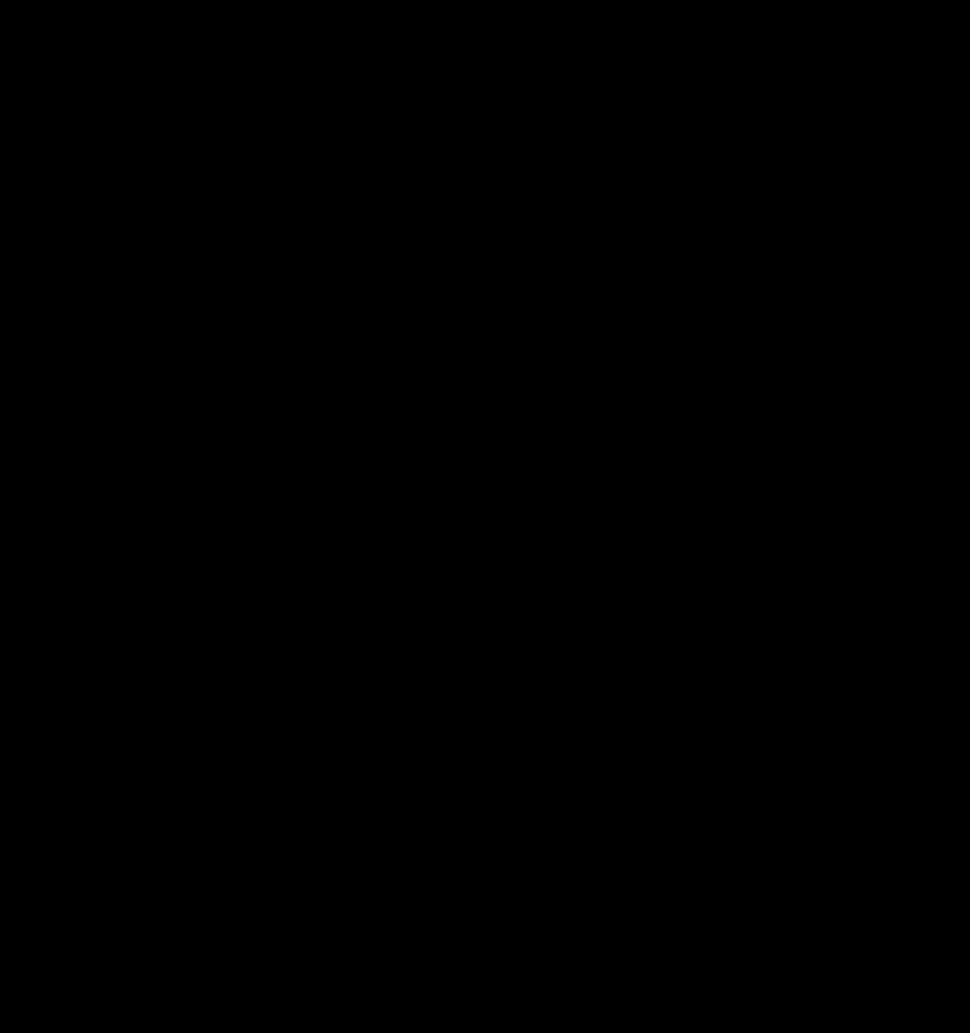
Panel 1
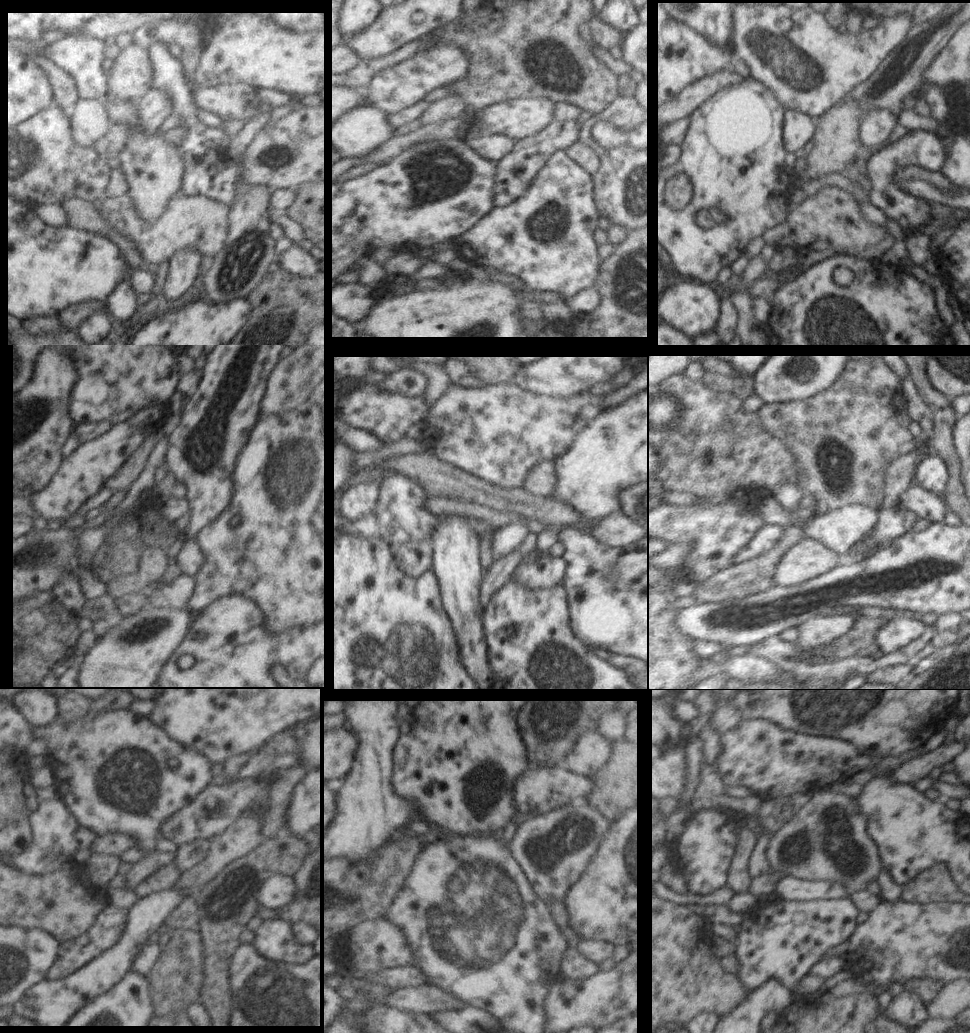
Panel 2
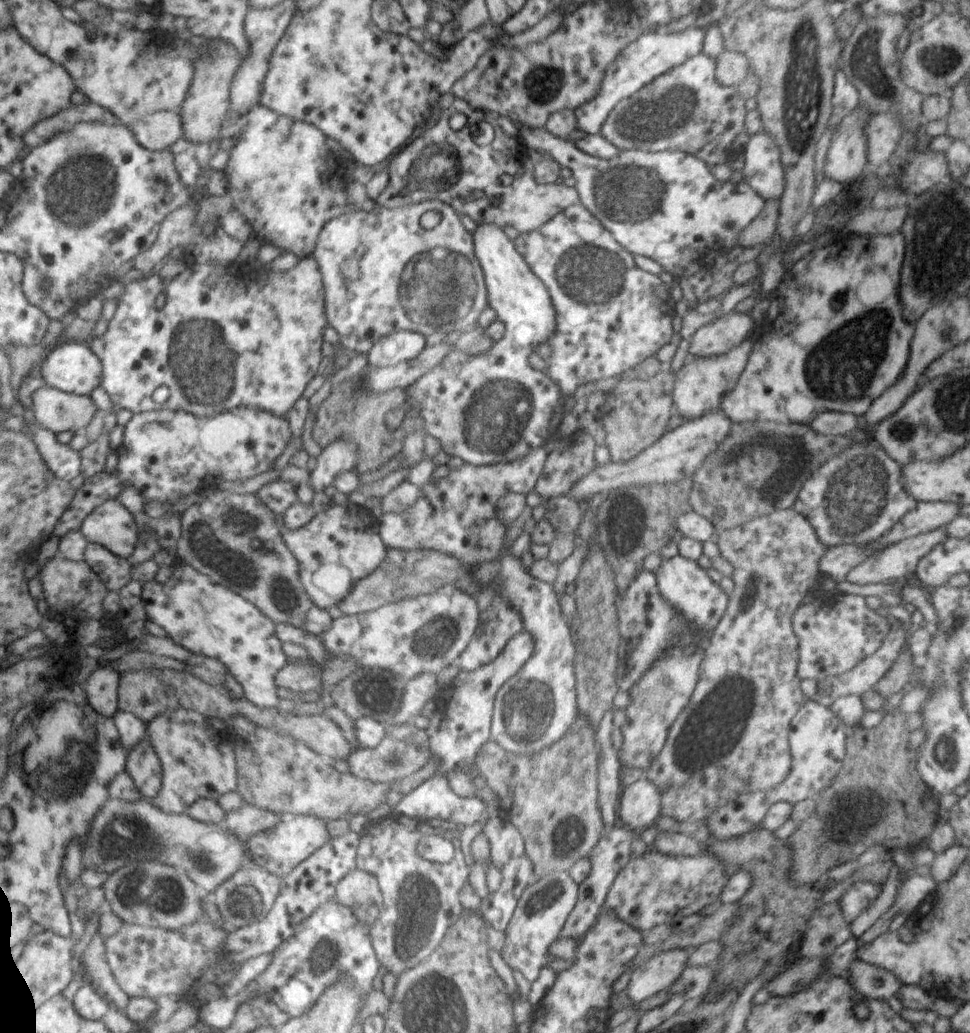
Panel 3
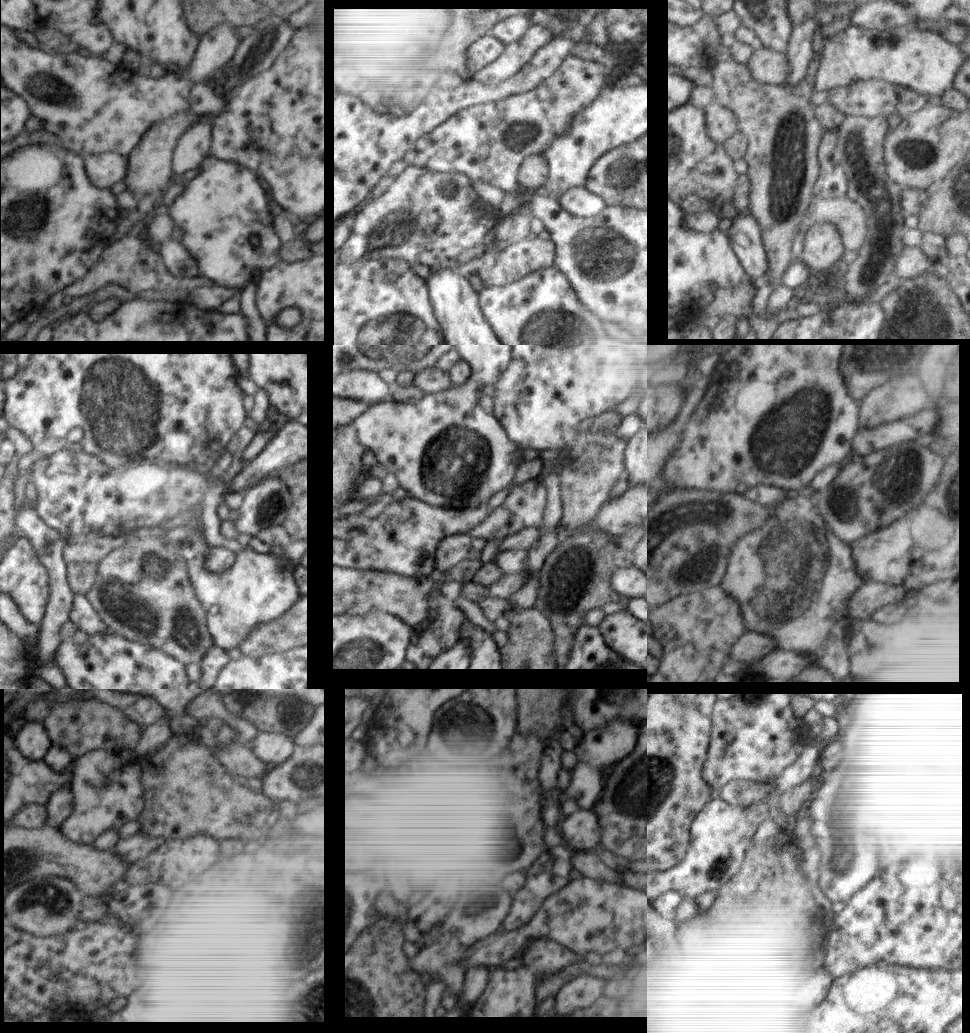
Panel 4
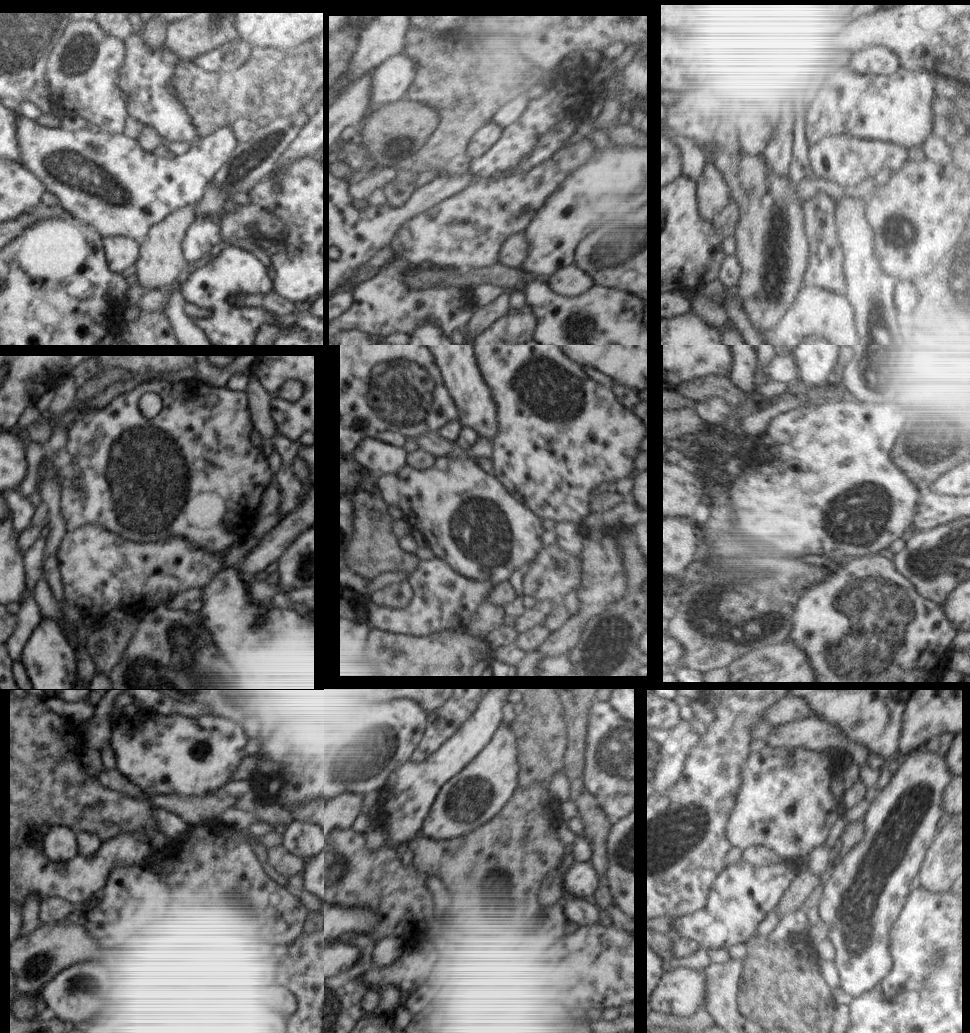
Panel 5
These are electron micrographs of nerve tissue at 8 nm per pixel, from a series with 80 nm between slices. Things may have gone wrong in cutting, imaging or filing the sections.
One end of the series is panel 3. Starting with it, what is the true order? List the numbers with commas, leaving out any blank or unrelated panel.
3, 4, 5, 2

